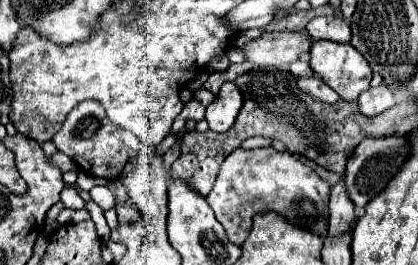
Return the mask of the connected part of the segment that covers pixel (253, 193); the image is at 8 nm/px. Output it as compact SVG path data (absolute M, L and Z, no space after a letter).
M238 148L222 162L206 202L214 210L216 220L224 226L228 238L242 246L250 234L252 218L266 212L276 212L284 216L286 222L324 238L328 226L328 196L328 182L324 182L312 168L304 166L290 152L278 152L274 148Z

